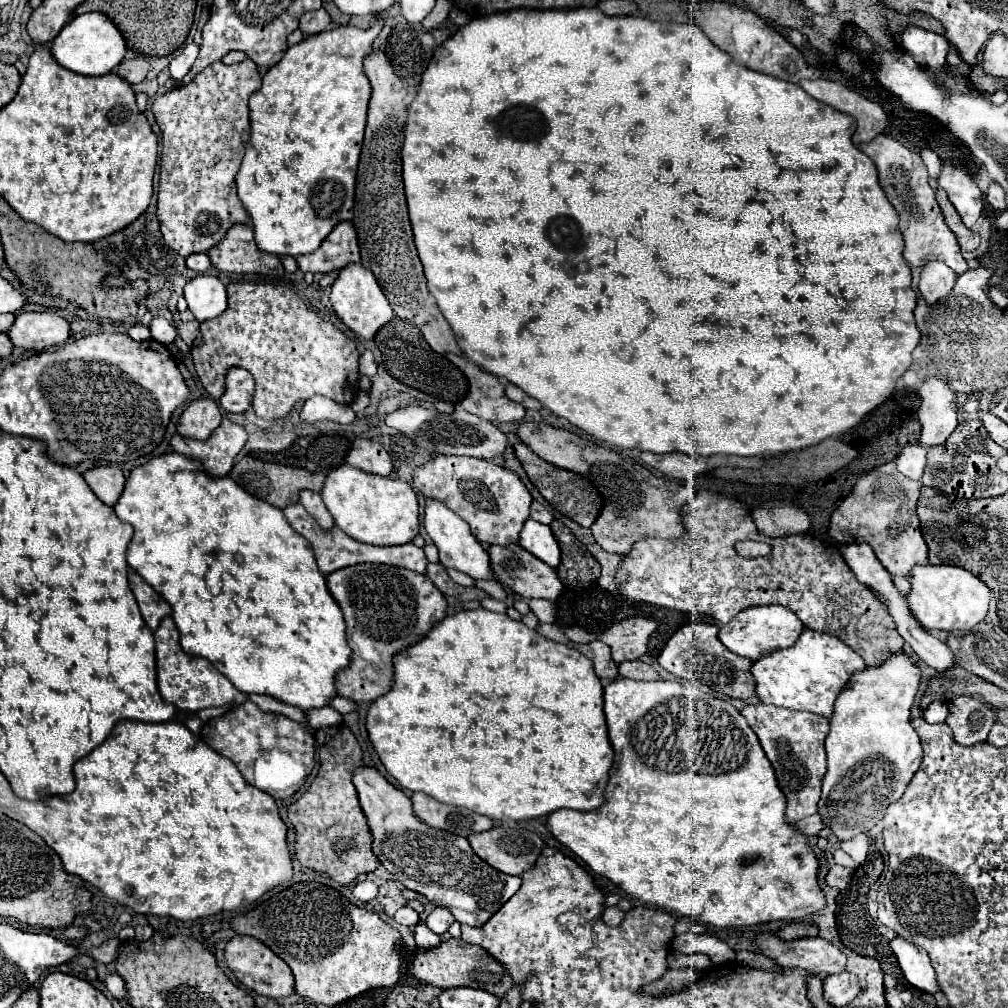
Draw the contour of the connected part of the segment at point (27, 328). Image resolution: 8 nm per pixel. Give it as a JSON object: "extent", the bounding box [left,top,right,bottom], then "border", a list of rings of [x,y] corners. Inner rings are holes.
{"extent":[5,312,69,350],"border":[[[23,312],[5,334],[17,348],[45,350],[69,338],[69,322],[57,312]]]}

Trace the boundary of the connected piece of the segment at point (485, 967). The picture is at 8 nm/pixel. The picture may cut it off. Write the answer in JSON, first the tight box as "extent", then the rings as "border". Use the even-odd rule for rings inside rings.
{"extent":[413,938,513,998],"border":[[[455,938],[441,942],[433,950],[427,950],[427,952],[419,950],[413,962],[413,974],[417,980],[443,990],[457,988],[457,986],[473,986],[473,988],[491,992],[497,998],[503,998],[513,988],[513,978],[511,974],[507,974],[507,968],[503,968],[501,962],[495,962],[495,958],[491,958],[491,954],[487,954],[481,946],[473,946]]]}

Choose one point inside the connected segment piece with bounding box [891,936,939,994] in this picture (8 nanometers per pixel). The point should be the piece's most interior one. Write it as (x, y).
(917, 969)

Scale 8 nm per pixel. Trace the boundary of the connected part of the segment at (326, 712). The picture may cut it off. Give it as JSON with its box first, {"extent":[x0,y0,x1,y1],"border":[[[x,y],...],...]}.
{"extent":[305,706,341,728],"border":[[[331,706],[319,708],[319,710],[309,710],[309,712],[305,712],[305,716],[313,728],[325,728],[325,726],[341,724],[341,714]]]}

